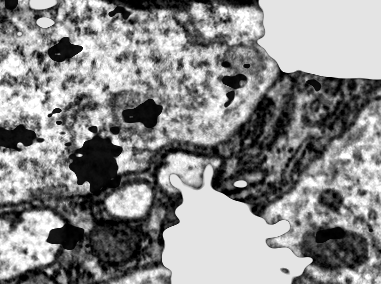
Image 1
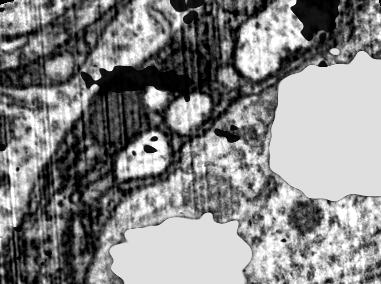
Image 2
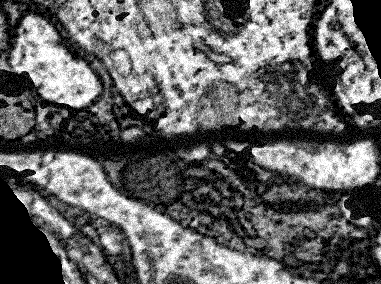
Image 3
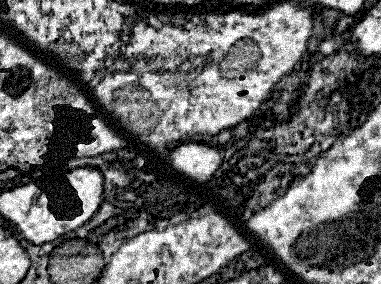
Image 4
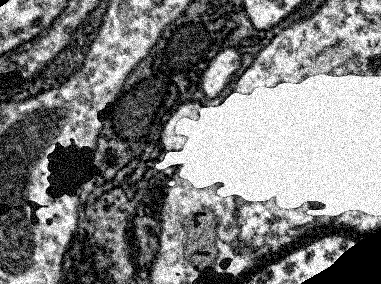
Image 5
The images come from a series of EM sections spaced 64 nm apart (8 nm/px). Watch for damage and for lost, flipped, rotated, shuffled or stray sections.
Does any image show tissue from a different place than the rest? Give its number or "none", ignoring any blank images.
none

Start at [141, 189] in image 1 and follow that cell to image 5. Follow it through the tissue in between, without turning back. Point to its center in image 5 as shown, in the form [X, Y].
[217, 76]

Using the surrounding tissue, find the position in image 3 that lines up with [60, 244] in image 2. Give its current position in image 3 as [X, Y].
[285, 218]

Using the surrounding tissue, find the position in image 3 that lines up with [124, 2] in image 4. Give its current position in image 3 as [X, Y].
[310, 41]

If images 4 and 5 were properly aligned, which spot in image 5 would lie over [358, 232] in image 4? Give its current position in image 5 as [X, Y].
[4, 165]

